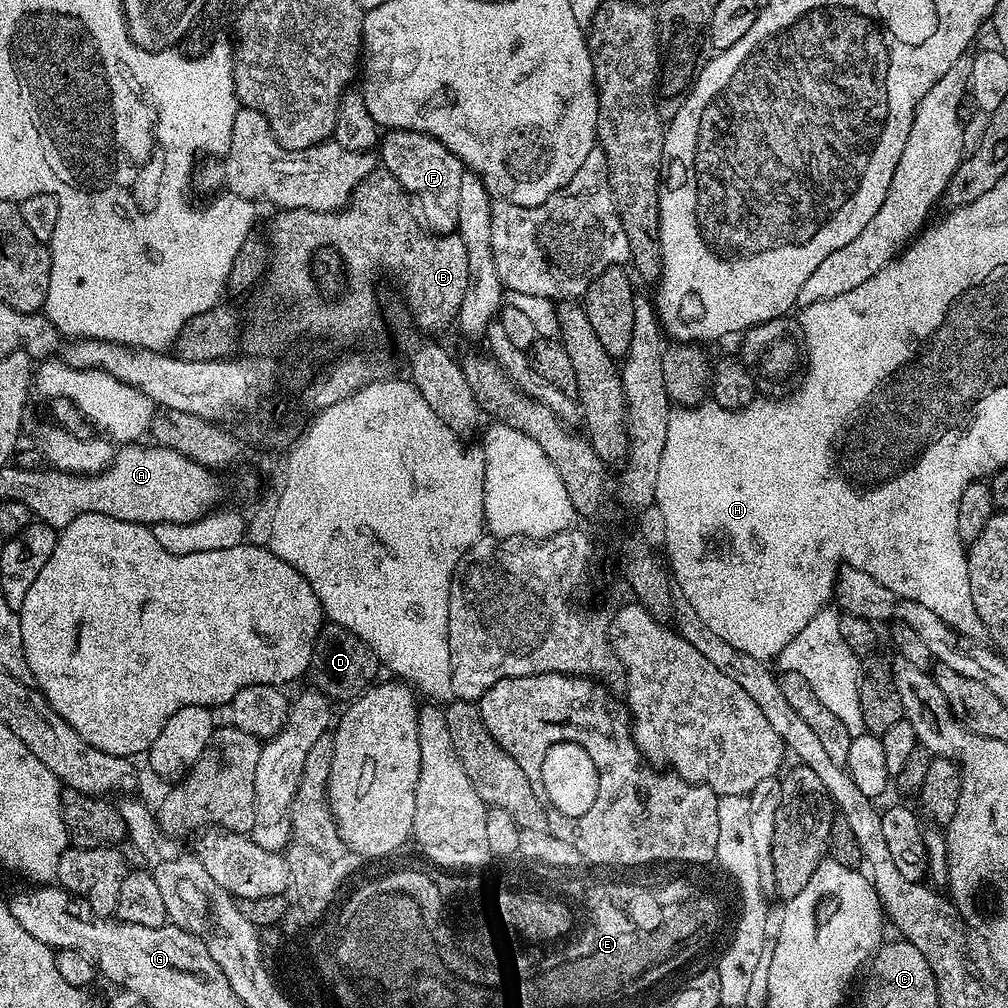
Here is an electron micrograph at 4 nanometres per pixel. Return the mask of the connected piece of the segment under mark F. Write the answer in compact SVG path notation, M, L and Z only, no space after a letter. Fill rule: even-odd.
M414 130L385 131L378 145L378 160L386 171L390 174L394 174L394 178L398 178L400 185L402 185L408 192L408 195L412 197L415 207L422 217L423 223L427 225L433 233L452 234L457 231L458 201L460 188L462 187L462 174L466 169L462 161L460 161L453 152L448 150L446 146L442 146L442 142L438 142L438 138L434 138L430 134L415 132Z

